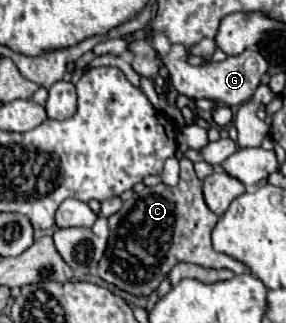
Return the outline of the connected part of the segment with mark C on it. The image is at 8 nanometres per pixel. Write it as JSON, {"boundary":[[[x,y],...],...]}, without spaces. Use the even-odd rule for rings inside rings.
{"boundary":[[[181,158],[181,180],[177,188],[167,188],[165,184],[145,188],[141,196],[133,194],[133,198],[123,202],[121,210],[109,218],[111,234],[105,256],[99,262],[99,276],[125,292],[149,296],[179,260],[245,274],[247,266],[243,262],[213,250],[211,232],[217,220],[219,216],[213,214],[203,200],[201,180],[193,170],[193,162]]]}

